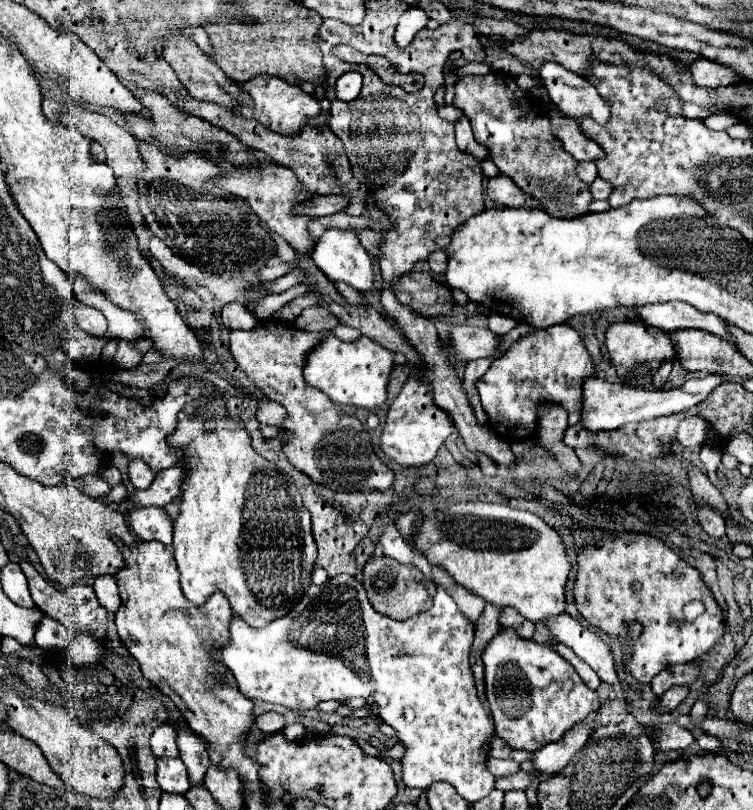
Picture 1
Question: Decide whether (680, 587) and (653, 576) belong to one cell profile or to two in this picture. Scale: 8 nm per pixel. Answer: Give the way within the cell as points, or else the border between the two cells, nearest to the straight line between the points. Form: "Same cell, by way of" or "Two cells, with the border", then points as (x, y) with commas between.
Same cell, by way of (665, 583)

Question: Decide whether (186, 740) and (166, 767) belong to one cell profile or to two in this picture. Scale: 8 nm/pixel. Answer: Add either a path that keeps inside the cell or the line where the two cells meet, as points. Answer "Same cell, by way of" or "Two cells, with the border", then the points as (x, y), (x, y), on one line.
Two cells, with the border (179, 757), (183, 761), (183, 764), (185, 764), (186, 766), (188, 777), (192, 785)

